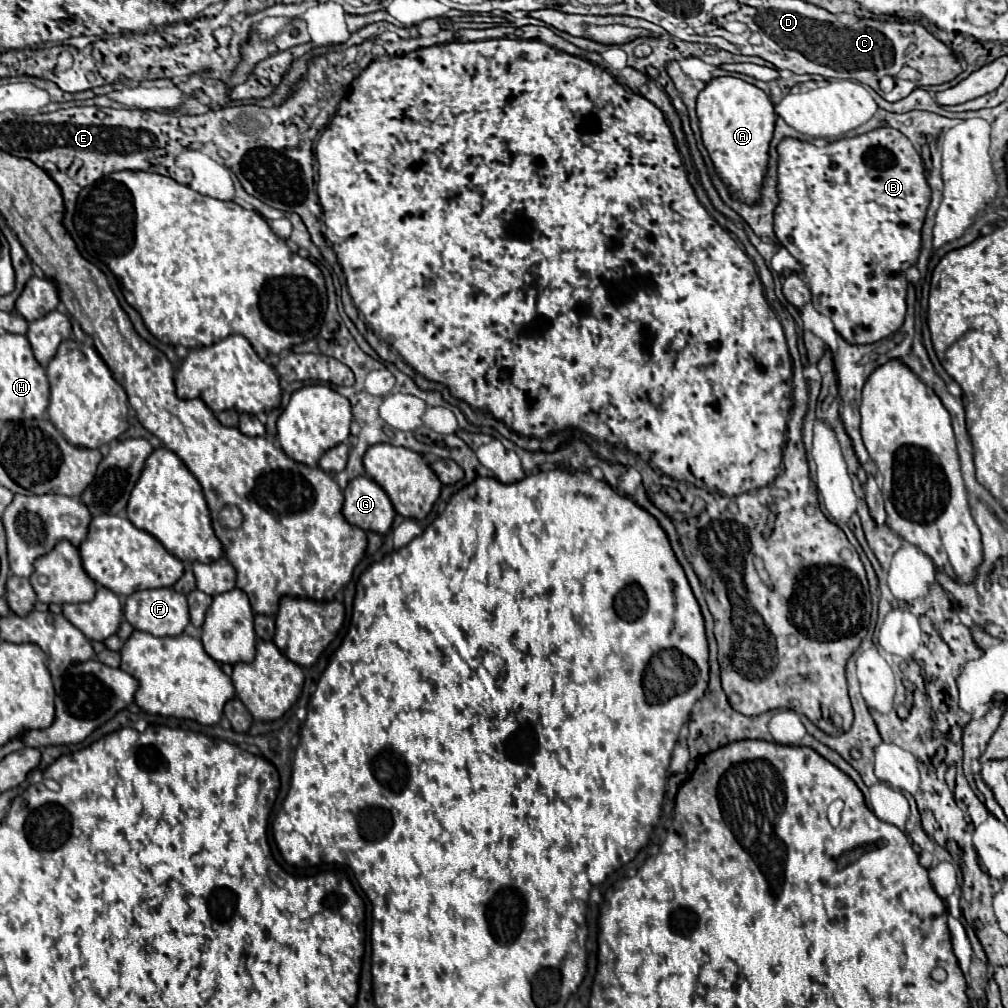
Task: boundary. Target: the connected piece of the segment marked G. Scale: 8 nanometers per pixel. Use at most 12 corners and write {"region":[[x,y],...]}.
{"region":[[367,475],[345,487],[343,517],[365,531],[391,531],[395,509]]}

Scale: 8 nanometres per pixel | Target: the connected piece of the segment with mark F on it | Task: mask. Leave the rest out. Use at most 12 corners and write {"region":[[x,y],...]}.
{"region":[[135,591],[123,607],[133,629],[181,635],[189,625],[185,595]]}

